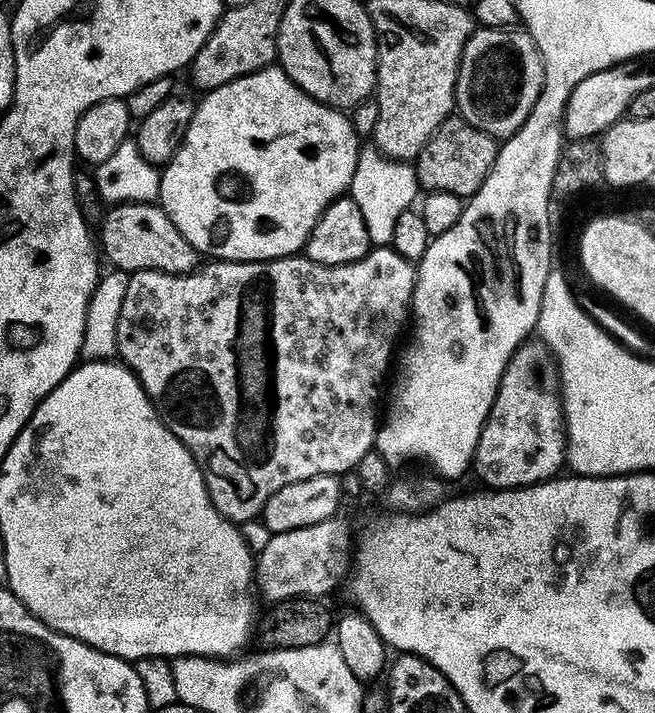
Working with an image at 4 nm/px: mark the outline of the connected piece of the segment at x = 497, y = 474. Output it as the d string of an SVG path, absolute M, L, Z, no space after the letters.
M530 340L521 344L503 372L494 406L479 436L472 470L492 490L528 487L553 479L566 457L559 365L542 342Z

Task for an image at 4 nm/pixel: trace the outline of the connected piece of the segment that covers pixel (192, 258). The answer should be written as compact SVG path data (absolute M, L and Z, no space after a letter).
M130 202L109 207L102 222L100 248L115 269L129 274L143 269L184 275L199 267L200 254L192 247L161 205L157 203Z

